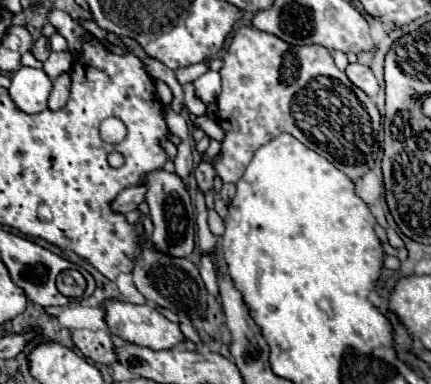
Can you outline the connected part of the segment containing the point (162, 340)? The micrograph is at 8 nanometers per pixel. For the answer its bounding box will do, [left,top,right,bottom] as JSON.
[105,300,187,350]

